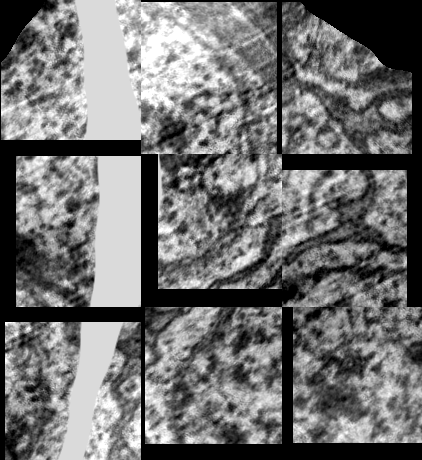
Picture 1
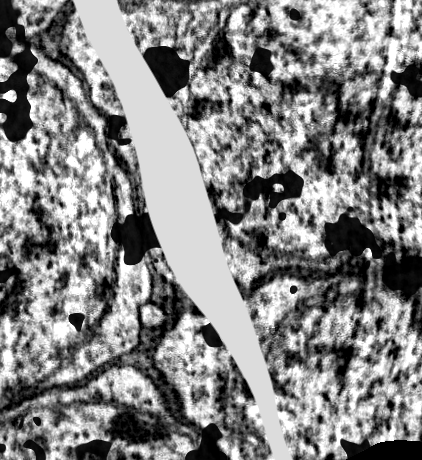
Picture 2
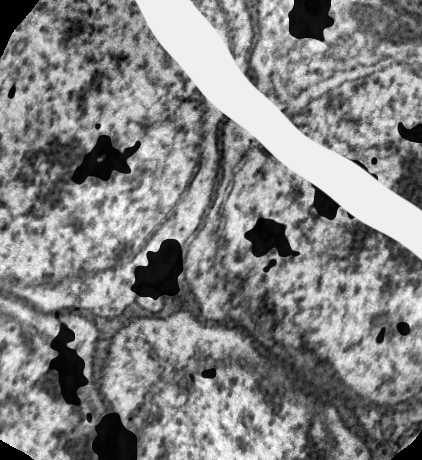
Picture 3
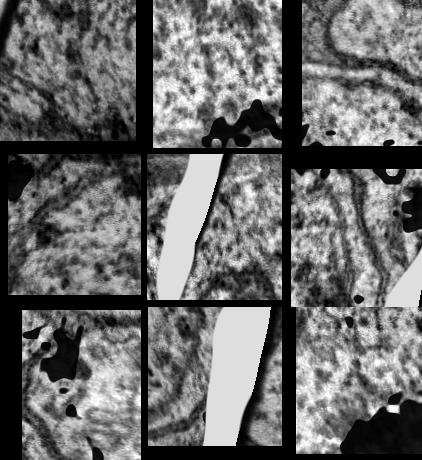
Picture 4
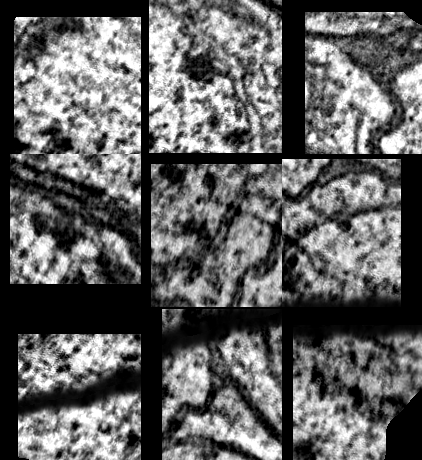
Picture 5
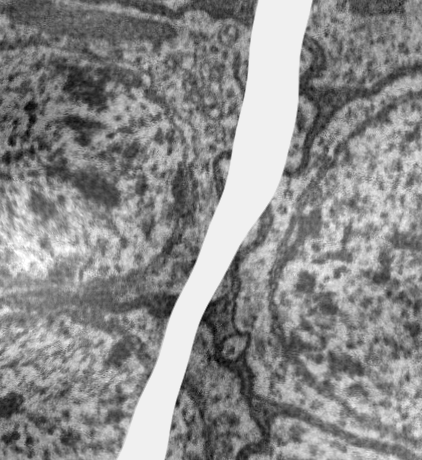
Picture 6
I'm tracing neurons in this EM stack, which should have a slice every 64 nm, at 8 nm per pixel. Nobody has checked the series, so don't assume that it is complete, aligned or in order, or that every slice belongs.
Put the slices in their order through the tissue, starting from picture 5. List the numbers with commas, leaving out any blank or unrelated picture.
5, 6, 1, 4, 3, 2

